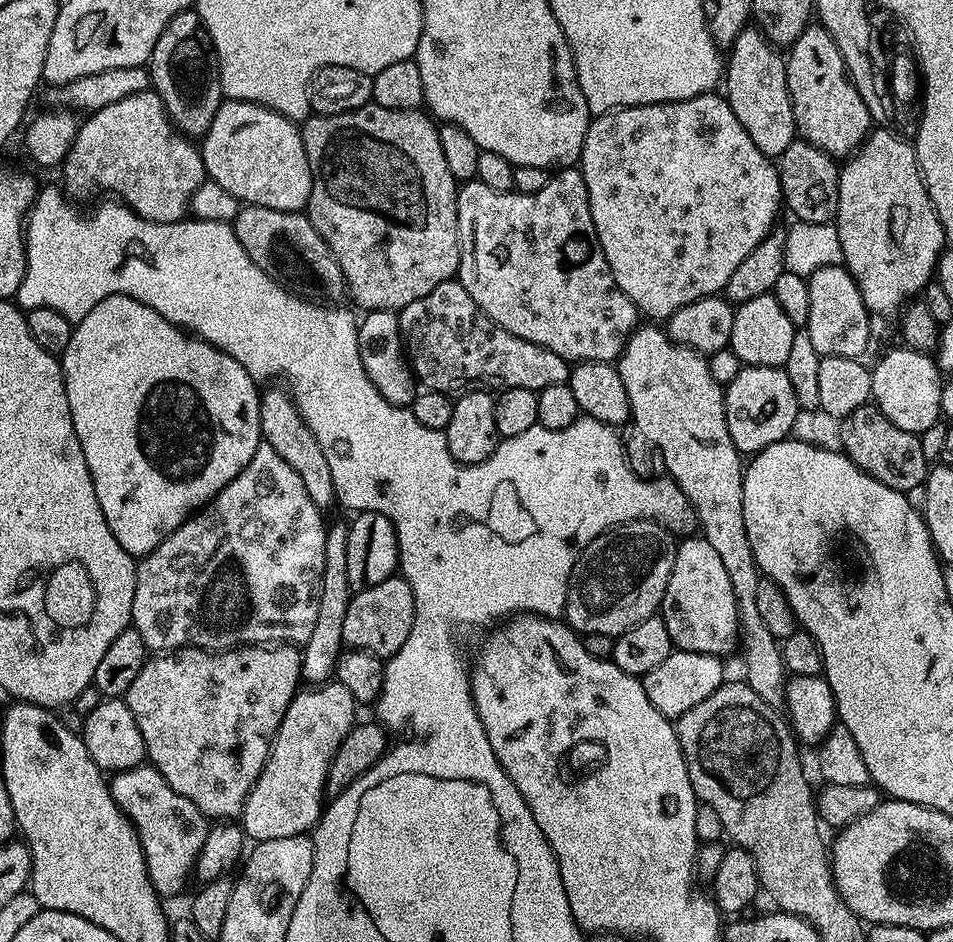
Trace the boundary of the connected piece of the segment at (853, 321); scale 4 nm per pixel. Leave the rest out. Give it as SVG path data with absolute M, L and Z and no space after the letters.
M843 265L823 267L808 279L810 318L805 326L820 356L861 357L870 340L871 315L853 278Z

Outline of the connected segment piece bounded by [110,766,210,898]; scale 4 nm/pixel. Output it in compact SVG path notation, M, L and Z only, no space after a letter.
M151 766L115 773L110 787L114 802L138 834L156 895L161 898L178 895L187 886L188 876L190 880L193 875L196 859L208 837L209 821L190 798L182 798L182 794L162 778L160 771Z

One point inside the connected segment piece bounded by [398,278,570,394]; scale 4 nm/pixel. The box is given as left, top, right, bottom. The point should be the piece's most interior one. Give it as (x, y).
(453, 346)

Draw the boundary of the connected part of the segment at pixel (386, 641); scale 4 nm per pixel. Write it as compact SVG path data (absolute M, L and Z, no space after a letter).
M394 574L378 586L353 595L350 606L346 606L346 619L342 625L342 638L349 649L357 652L369 652L381 658L398 654L410 638L410 630L416 613L416 599L403 576Z

